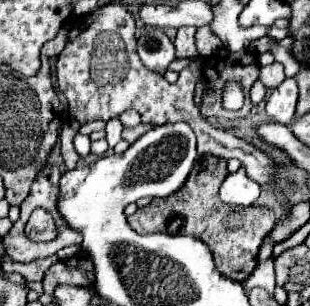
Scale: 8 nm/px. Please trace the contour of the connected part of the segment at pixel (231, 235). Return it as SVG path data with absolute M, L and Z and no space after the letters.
M214 155L198 157L186 183L176 193L152 199L150 205L130 215L130 227L140 235L158 231L170 235L192 235L210 247L218 273L232 281L244 281L254 271L258 261L258 247L270 229L274 229L276 217L268 207L232 207L222 203L218 199L218 187L226 175L228 171L224 159Z

